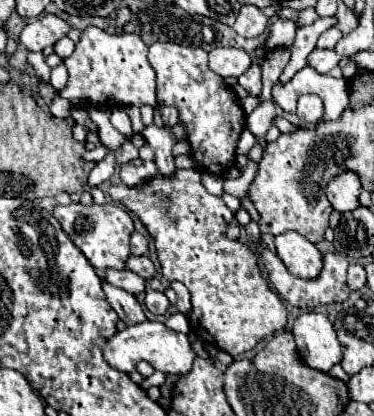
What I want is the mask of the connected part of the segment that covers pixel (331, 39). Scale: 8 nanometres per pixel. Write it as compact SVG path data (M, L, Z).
M329 28L325 30L319 40L317 40L317 48L323 48L323 50L331 50L335 48L335 44L341 40L341 31L339 28Z

